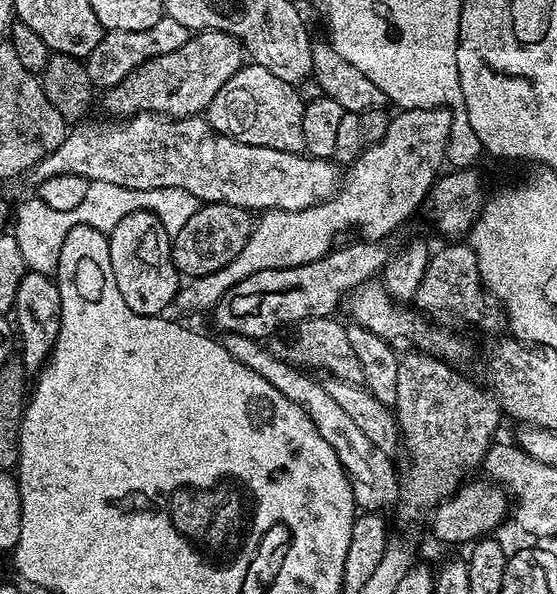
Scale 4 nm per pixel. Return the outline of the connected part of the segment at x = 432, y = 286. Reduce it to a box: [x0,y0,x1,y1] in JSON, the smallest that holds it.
[415,246,506,331]

